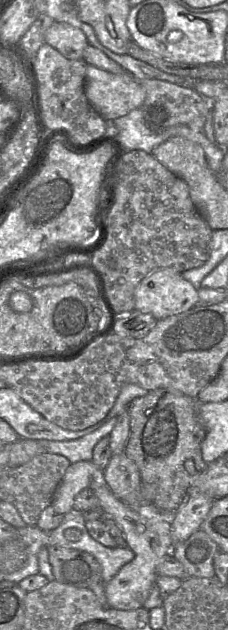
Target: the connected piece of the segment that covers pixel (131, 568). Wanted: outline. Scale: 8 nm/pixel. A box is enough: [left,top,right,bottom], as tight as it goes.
[90,479,173,610]

